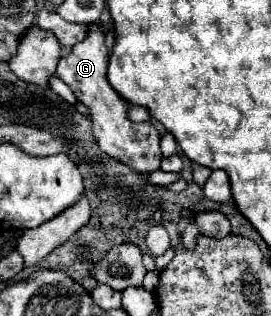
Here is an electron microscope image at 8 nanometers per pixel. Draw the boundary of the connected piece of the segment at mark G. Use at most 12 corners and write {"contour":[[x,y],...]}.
{"contour":[[100,25],[60,57],[56,75],[88,107],[100,149],[150,175],[160,133],[128,119],[106,81]]}

